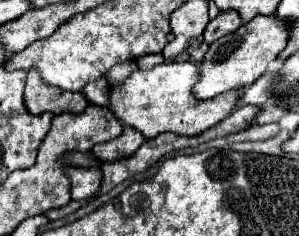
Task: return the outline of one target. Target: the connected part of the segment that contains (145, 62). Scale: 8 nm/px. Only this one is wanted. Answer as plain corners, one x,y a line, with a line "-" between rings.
148,54
137,58
136,61
140,69
151,70
155,65
161,64
166,60
161,54
156,54
155,56
154,54

